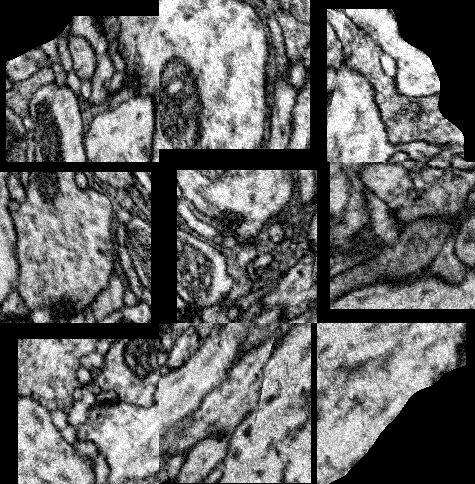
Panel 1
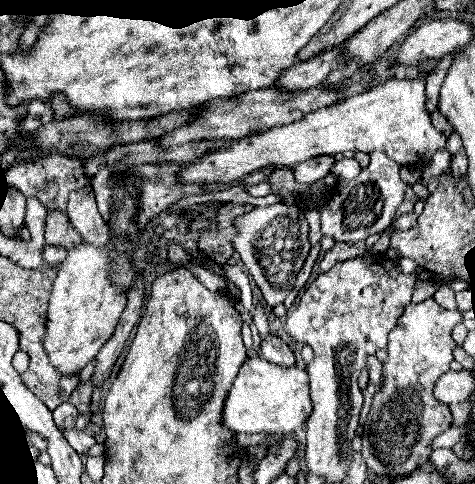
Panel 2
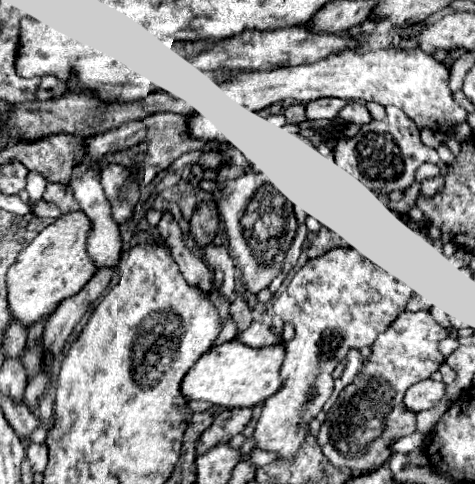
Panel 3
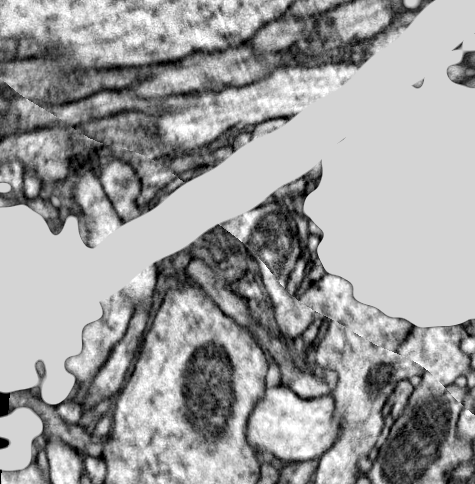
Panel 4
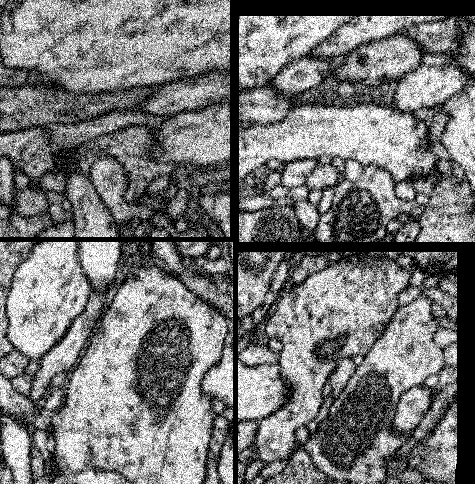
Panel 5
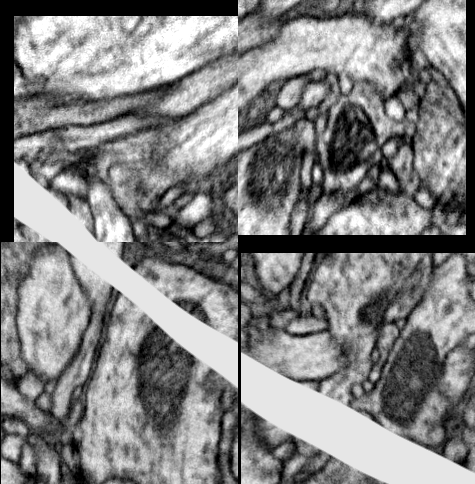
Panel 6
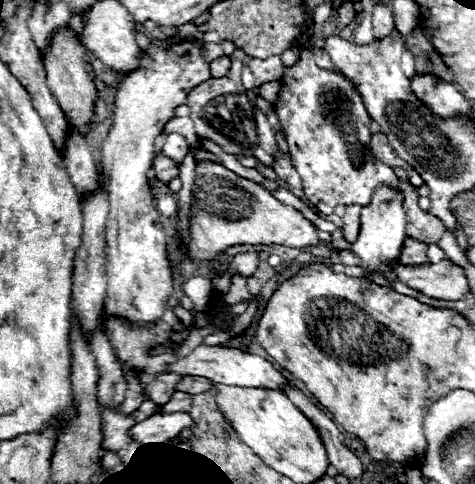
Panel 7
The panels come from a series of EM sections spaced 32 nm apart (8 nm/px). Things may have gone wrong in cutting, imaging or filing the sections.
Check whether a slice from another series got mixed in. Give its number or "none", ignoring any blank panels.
none

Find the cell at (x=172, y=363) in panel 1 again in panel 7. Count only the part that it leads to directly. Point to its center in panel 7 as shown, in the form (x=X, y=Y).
(x=166, y=168)

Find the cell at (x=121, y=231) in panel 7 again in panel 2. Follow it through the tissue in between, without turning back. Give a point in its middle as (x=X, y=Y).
(x=393, y=116)

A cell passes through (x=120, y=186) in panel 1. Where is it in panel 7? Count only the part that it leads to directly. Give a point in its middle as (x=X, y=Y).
(x=351, y=226)

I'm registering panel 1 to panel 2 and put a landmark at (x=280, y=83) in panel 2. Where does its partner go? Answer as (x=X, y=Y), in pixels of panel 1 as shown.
(x=229, y=433)

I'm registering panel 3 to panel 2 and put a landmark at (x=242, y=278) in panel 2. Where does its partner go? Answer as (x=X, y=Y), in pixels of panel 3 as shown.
(x=225, y=263)

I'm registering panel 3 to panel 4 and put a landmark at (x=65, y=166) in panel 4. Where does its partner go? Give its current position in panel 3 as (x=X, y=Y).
(x=68, y=173)

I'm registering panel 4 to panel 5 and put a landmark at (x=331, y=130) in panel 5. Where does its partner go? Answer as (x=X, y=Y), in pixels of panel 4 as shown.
(x=299, y=90)

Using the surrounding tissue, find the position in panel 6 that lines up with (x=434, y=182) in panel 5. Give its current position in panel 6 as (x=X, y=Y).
(x=421, y=94)

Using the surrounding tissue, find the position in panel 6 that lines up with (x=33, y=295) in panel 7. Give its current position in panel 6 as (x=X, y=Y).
(x=159, y=49)

